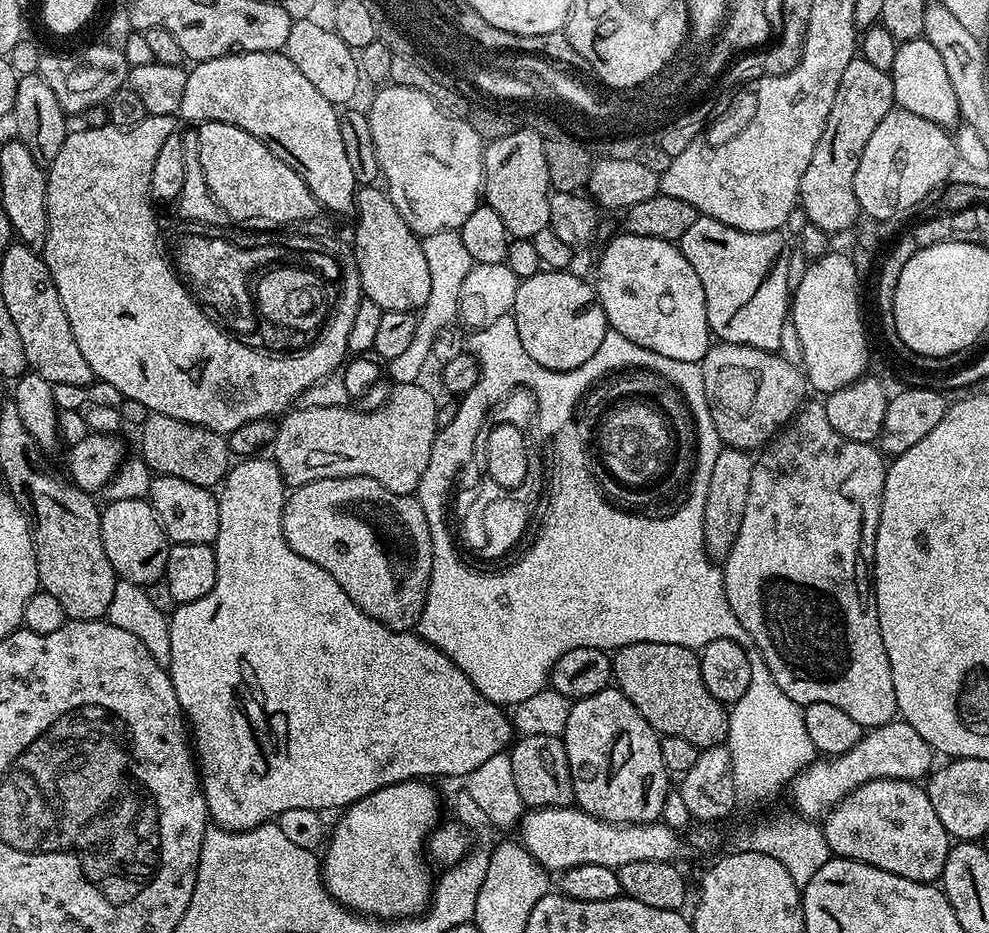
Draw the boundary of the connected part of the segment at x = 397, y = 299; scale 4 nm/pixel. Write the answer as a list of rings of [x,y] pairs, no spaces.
[[[380,186],[357,187],[355,216],[354,251],[366,299],[377,304],[383,312],[423,309],[430,298],[430,266],[426,266],[426,254],[422,254],[421,237],[412,232],[387,191]]]

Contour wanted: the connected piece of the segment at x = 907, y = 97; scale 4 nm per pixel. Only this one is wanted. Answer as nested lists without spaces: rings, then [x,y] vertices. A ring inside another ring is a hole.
[[[921,38],[903,41],[898,54],[894,54],[894,66],[890,75],[896,104],[903,111],[918,114],[918,118],[926,118],[930,122],[945,126],[955,125],[960,120],[958,98],[954,98],[954,86],[950,86],[946,65],[938,50],[928,40]]]

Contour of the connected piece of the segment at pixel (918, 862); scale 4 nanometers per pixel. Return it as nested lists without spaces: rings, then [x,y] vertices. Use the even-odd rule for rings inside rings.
[[[911,780],[866,782],[827,812],[822,829],[833,857],[878,866],[878,870],[923,884],[939,881],[944,875],[950,837],[942,822],[938,822],[927,791],[919,783]]]

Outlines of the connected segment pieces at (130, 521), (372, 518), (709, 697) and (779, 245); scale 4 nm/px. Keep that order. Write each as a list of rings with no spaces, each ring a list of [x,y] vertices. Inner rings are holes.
[[[113,500],[103,505],[100,514],[102,546],[117,577],[141,586],[163,580],[170,541],[151,504],[143,500]]]
[[[365,476],[322,478],[287,493],[282,530],[290,550],[322,566],[370,618],[395,632],[419,625],[432,569],[432,539],[415,495],[399,496]]]
[[[638,642],[615,649],[611,661],[612,680],[660,736],[686,738],[701,750],[727,741],[729,713],[724,713],[725,705],[706,690],[700,658],[693,649],[666,642]]]
[[[697,215],[694,226],[678,241],[680,253],[694,266],[706,294],[706,318],[717,341],[740,343],[775,352],[790,320],[790,244],[779,231],[743,232],[709,216]]]

